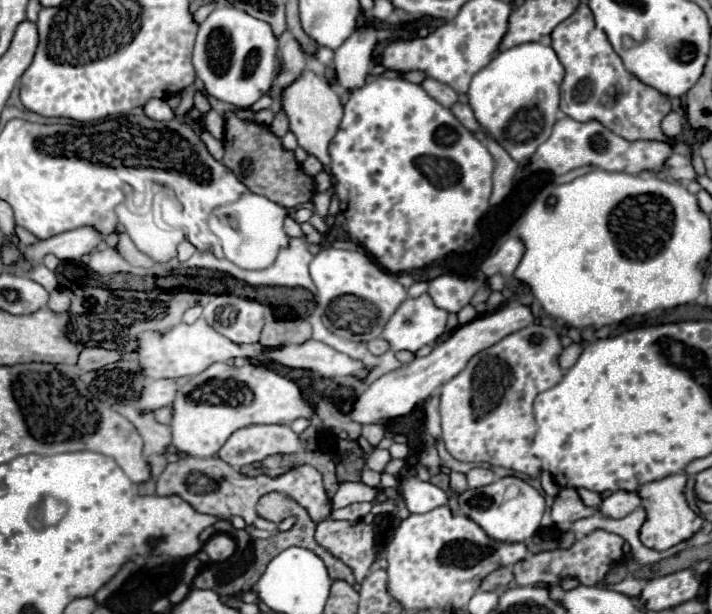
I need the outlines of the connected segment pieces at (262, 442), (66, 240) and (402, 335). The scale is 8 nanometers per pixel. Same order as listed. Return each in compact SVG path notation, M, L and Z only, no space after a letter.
M249 426L237 430L219 450L219 458L241 468L271 454L293 454L301 448L299 436L285 426Z
M77 228L77 230L63 232L47 240L29 244L23 248L21 256L27 262L41 262L47 254L55 254L59 260L81 260L81 256L95 250L99 242L101 242L101 236L97 236L93 228Z
M421 294L417 298L409 296L385 324L381 338L387 340L393 352L417 352L435 342L445 332L445 324L447 312L437 308L429 294Z

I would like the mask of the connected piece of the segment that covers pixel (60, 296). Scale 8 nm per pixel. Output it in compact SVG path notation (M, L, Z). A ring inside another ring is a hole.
M53 290L47 308L55 310L55 312L67 312L67 310L69 310L69 304L71 304L71 300L69 300L69 296L67 296L65 292L61 292L61 290Z

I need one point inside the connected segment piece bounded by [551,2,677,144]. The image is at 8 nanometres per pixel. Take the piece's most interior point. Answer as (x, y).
(594, 72)

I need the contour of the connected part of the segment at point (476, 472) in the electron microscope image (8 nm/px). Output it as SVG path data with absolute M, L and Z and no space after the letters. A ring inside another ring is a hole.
M473 468L473 470L469 470L465 476L467 476L469 488L487 486L487 484L491 484L491 482L497 480L497 476L493 474L493 470L489 470L489 468Z

